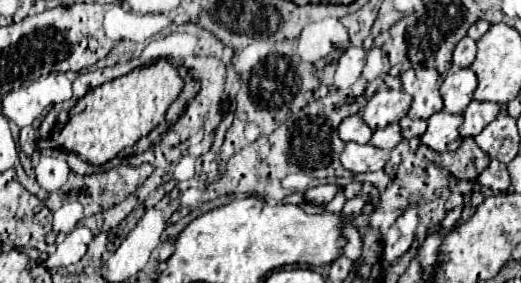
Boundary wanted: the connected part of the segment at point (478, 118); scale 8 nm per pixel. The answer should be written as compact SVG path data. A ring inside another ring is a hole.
M473 100L467 110L463 112L463 124L459 126L459 134L465 136L477 136L489 122L493 122L493 118L497 118L497 114L501 112L501 106L495 102L479 102Z

